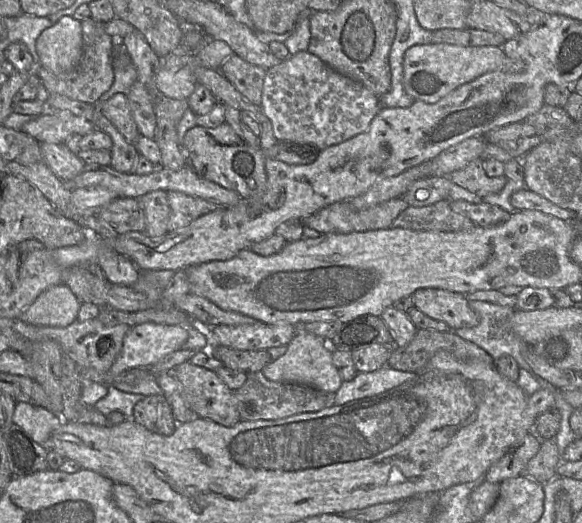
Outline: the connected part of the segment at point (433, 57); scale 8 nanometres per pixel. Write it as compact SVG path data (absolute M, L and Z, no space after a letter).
M431 43L416 45L407 50L404 58L403 84L405 91L416 101L435 104L455 89L486 73L497 70L520 73L525 68L523 60L507 57L502 47L464 47Z

